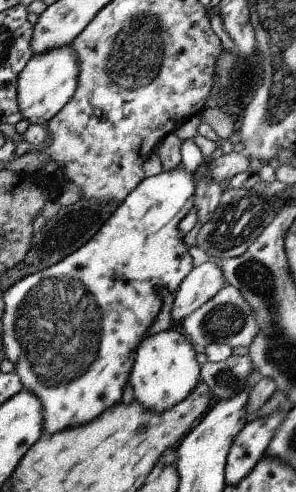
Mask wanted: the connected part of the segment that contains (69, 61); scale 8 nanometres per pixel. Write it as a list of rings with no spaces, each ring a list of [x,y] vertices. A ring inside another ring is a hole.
[[[71,45],[53,48],[49,52],[43,52],[41,56],[32,55],[31,60],[23,68],[23,72],[20,72],[18,78],[17,102],[23,120],[27,120],[30,125],[45,126],[44,124],[49,122],[71,100],[73,93],[77,90],[78,76],[79,64],[77,64],[75,52],[71,50]]]

